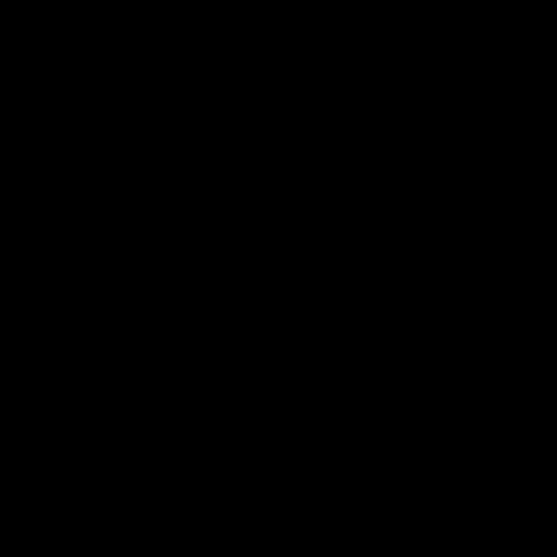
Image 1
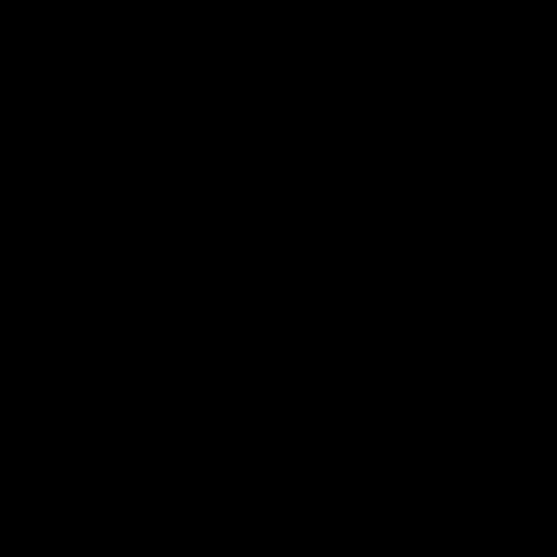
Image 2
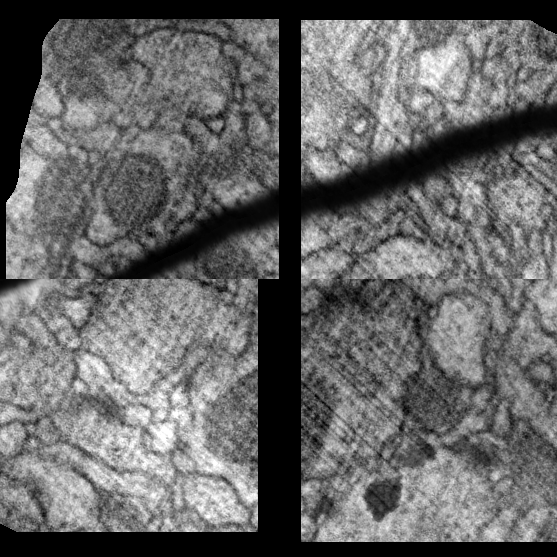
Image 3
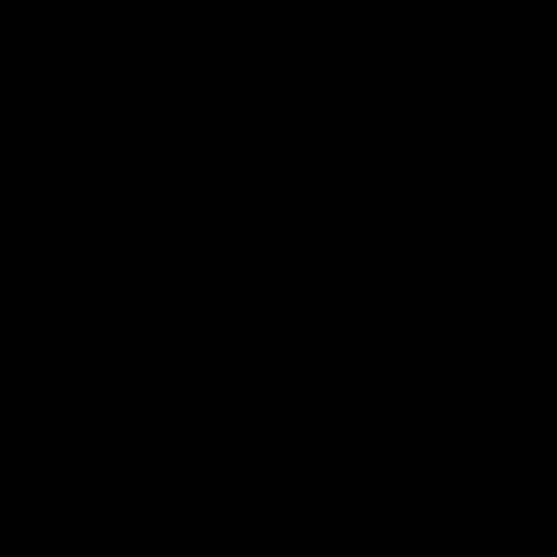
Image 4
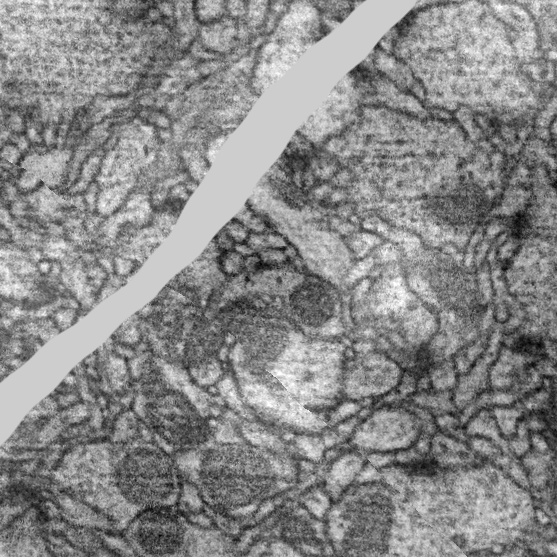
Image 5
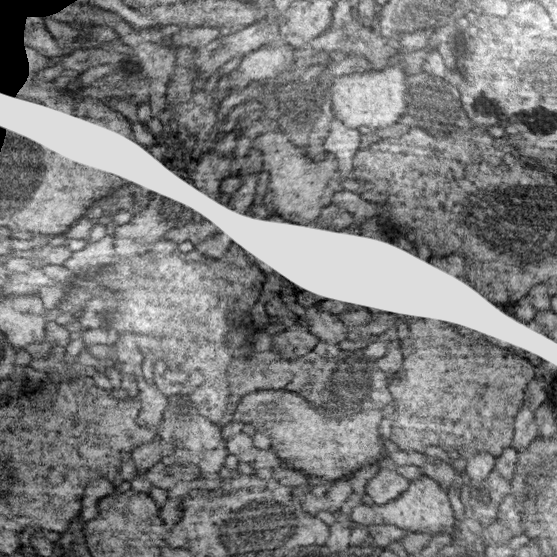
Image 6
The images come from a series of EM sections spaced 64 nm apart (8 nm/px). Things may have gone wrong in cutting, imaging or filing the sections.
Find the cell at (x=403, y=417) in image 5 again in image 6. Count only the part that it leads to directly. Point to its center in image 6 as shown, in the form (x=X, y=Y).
(x=427, y=508)

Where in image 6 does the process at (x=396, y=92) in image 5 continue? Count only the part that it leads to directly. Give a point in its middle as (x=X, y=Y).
(x=433, y=104)

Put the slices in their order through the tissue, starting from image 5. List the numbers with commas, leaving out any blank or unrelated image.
5, 3, 6

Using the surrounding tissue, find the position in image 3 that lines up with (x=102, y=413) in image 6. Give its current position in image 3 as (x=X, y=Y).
(x=331, y=113)

